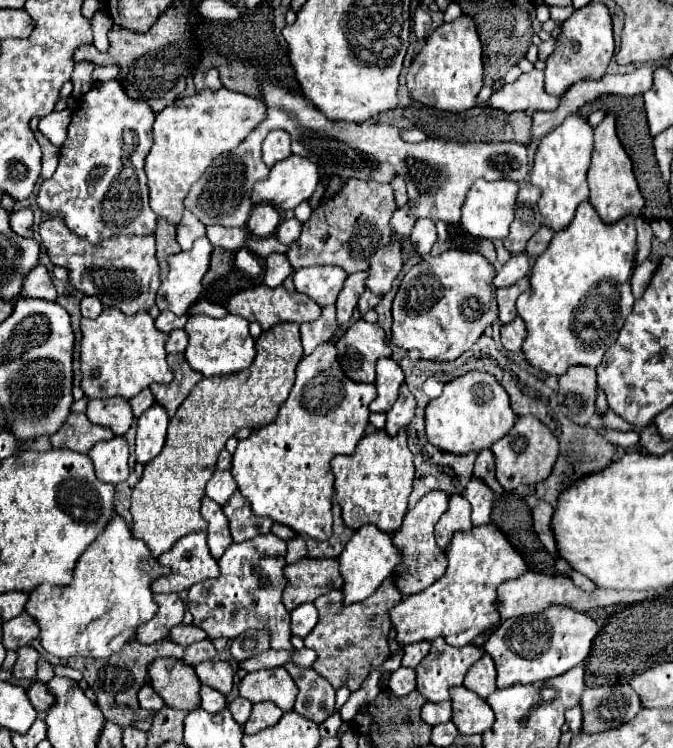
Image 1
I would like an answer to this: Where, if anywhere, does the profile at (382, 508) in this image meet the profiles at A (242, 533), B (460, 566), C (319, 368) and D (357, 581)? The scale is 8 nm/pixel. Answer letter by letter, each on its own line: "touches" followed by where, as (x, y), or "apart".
A: apart
B: apart
C: touches (341, 454)
D: touches (375, 526)

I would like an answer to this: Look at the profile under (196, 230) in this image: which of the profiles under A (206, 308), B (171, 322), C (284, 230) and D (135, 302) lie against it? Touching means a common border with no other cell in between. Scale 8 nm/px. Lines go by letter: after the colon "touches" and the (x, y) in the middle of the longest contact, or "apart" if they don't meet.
A: apart
B: apart
C: apart
D: apart

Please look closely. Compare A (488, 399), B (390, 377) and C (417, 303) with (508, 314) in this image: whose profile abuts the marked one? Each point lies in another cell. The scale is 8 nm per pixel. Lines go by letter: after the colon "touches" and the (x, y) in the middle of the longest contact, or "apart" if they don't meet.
A: apart
B: apart
C: touches (496, 304)

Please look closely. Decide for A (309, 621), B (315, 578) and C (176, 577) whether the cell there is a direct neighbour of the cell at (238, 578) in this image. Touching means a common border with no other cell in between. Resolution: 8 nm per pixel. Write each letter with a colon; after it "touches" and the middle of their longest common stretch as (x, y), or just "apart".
A: touches (289, 623)
B: touches (283, 589)
C: touches (208, 578)

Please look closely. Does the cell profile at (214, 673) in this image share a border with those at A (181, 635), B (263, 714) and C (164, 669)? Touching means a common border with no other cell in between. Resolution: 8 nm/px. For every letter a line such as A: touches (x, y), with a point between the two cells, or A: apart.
A: apart
B: apart
C: touches (197, 675)

